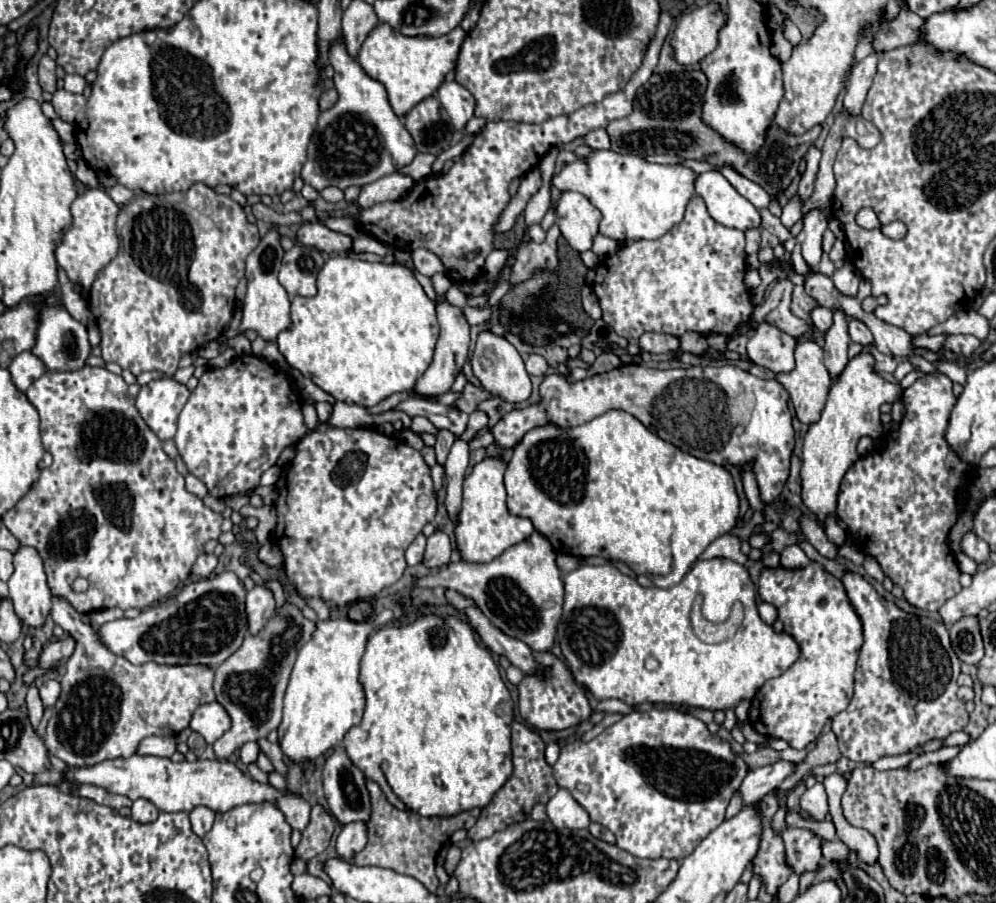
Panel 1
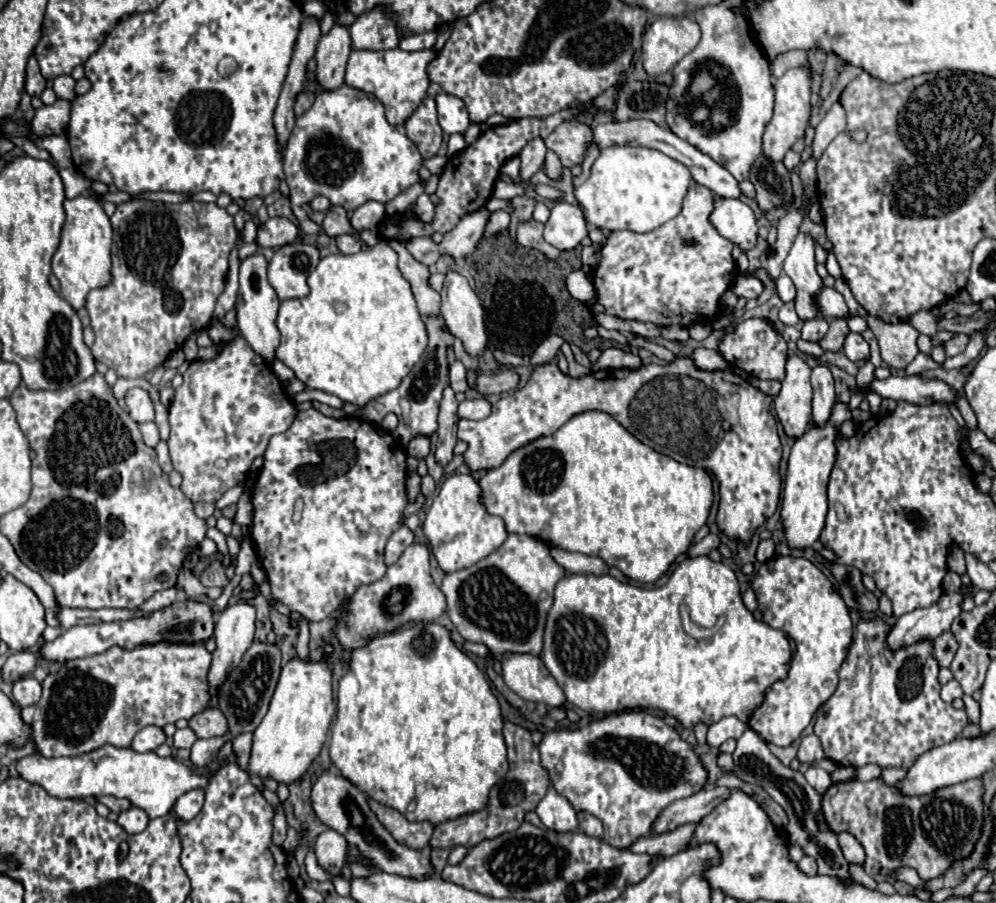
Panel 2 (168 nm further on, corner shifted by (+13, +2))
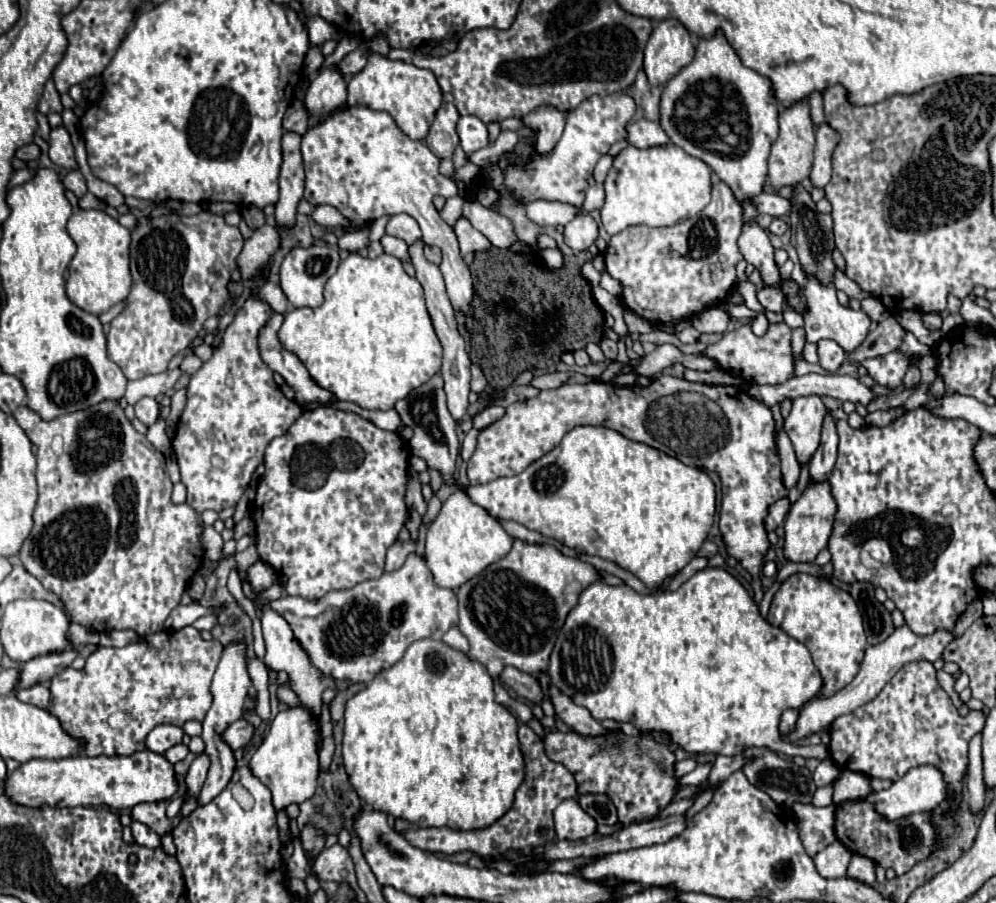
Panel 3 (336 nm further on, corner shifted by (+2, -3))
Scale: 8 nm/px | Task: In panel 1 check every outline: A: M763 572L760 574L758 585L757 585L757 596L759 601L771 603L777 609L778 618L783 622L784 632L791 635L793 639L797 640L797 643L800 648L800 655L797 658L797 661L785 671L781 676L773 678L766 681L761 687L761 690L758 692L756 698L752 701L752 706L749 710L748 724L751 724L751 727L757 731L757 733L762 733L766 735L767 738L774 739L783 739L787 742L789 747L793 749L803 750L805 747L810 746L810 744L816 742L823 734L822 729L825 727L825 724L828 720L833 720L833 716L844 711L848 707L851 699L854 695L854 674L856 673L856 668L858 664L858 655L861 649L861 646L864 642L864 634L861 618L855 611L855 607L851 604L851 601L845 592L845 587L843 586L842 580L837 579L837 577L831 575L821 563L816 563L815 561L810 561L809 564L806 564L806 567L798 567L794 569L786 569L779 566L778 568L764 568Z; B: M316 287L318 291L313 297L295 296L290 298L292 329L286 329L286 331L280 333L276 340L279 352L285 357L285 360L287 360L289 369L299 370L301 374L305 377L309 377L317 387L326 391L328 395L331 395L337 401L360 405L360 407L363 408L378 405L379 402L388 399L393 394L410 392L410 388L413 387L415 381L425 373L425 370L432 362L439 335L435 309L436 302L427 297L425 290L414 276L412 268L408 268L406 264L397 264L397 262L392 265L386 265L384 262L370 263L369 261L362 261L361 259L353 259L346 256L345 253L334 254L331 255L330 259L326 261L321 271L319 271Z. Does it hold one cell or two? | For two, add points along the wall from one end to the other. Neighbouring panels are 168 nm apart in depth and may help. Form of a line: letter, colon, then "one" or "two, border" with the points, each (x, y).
A: one
B: one

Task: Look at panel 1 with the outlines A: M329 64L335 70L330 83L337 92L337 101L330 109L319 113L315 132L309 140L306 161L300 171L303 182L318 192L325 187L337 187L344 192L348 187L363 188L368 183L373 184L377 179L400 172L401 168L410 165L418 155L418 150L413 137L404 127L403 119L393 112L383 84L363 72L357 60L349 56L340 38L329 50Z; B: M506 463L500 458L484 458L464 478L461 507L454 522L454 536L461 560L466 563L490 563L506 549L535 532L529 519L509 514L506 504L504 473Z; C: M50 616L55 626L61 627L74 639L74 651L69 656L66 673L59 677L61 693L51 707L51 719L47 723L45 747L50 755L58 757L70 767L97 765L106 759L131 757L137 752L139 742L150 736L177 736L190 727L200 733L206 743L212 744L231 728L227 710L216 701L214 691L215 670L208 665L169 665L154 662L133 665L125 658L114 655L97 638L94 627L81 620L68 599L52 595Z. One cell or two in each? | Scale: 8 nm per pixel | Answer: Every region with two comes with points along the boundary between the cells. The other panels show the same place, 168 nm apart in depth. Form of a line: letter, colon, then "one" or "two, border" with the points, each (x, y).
A: one
B: one
C: two, border (215, 701), (212, 700), (201, 704), (192, 713), (189, 722), (190, 726)

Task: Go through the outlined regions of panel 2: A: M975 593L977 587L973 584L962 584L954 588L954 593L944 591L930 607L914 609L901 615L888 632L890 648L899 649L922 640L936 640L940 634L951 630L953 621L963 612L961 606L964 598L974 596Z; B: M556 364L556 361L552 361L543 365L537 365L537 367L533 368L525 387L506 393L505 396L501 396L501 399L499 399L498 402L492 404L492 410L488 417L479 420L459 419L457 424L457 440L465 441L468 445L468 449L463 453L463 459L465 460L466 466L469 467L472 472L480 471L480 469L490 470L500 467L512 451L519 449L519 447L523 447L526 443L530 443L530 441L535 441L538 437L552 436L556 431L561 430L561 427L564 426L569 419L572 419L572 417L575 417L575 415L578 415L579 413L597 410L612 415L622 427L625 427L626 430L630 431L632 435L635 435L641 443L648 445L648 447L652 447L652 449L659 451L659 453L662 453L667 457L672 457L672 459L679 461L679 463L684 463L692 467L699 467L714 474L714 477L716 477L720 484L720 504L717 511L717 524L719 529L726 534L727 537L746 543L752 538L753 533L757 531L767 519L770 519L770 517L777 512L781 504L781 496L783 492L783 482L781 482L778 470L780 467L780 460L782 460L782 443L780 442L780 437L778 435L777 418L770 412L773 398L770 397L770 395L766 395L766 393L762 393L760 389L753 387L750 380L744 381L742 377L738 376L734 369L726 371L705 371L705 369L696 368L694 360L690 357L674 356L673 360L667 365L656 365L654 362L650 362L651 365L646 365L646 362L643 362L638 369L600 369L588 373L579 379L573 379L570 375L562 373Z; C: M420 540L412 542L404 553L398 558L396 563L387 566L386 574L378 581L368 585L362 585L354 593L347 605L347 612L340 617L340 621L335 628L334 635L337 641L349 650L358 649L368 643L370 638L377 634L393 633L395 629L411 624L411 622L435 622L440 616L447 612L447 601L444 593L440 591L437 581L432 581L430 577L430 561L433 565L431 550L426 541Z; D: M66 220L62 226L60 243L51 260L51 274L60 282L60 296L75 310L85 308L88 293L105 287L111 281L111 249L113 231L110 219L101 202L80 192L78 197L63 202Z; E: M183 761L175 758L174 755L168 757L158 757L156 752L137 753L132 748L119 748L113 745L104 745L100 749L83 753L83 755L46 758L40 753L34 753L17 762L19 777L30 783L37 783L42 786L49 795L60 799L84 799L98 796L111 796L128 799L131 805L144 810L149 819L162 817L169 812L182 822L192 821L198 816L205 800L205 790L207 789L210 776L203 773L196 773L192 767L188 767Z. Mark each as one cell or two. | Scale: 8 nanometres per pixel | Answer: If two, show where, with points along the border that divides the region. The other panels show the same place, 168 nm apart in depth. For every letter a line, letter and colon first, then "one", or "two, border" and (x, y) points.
A: one
B: one
C: one
D: one
E: two, border (204, 790), (199, 788), (188, 790), (173, 804), (172, 811)

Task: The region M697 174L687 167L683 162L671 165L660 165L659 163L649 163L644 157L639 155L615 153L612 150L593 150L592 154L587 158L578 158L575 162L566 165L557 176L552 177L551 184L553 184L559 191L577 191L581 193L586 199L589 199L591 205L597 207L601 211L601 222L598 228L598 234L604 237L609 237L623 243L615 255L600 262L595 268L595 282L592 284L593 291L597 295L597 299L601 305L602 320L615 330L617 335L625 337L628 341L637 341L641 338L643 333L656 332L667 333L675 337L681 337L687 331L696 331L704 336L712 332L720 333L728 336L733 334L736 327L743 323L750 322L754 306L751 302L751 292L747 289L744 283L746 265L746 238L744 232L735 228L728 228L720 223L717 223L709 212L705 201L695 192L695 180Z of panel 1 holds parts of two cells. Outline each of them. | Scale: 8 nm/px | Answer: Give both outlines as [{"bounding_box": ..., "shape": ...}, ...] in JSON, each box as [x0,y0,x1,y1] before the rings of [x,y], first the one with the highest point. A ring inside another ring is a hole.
[{"bounding_box":[552,150,697,243],"shape":[[[593,150],[587,158],[578,158],[552,177],[559,191],[577,191],[601,211],[598,234],[621,243],[663,237],[674,225],[681,223],[695,192],[697,174],[683,162],[671,165],[649,163],[639,155]]]},{"bounding_box":[592,194,754,341],"shape":[[[694,194],[681,223],[674,225],[663,237],[623,243],[615,255],[595,268],[597,274],[592,288],[603,310],[602,320],[628,341],[637,341],[647,332],[667,333],[678,338],[687,331],[696,331],[704,336],[712,332],[731,335],[736,327],[750,322],[754,310],[751,292],[744,283],[745,257],[744,232],[717,223],[709,215],[703,198]]]}]

